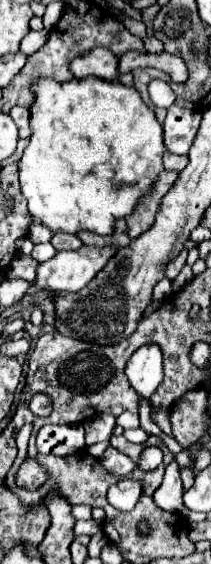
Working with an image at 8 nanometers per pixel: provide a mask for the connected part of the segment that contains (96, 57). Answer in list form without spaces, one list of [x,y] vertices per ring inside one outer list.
[[[94,48],[92,52],[86,52],[84,56],[72,60],[70,72],[74,74],[74,78],[98,76],[104,80],[116,80],[118,58],[112,52],[108,52],[108,48]]]

